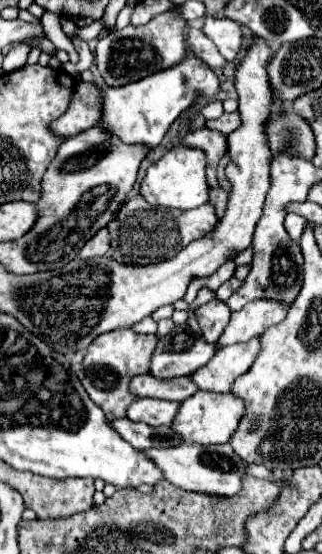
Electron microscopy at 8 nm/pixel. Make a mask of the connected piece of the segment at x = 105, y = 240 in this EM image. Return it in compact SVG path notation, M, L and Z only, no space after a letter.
M107 227L99 229L81 249L81 257L83 259L91 259L91 257L99 257L99 255L105 255L109 251L109 233L107 233Z

